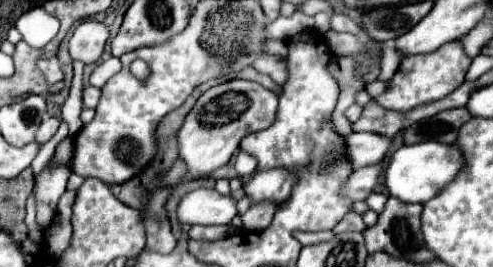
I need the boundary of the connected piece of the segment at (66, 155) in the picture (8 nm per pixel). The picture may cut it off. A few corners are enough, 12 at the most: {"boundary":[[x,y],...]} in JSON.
{"boundary":[[68,136],[57,146],[53,165],[71,170],[73,139]]}

